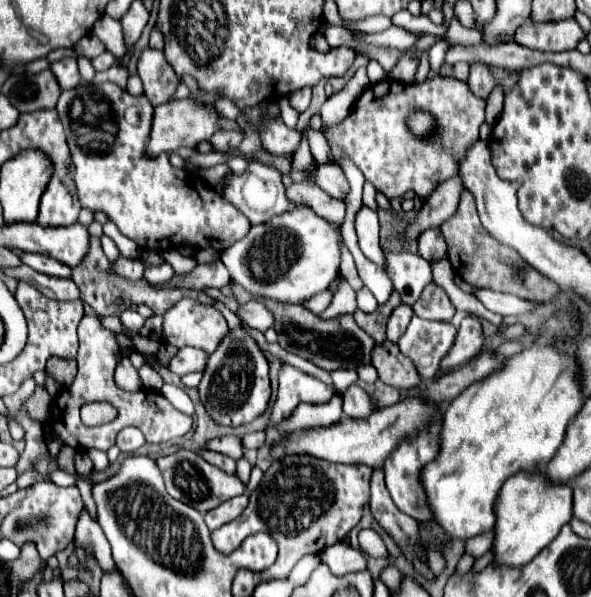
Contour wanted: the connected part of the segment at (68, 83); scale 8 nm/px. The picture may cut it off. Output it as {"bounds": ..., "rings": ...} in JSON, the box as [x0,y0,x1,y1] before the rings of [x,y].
{"bounds":[50,58,80,90],"rings":[[[74,58],[58,60],[50,66],[50,70],[54,72],[62,90],[70,90],[70,88],[76,88],[80,84],[80,74],[78,74],[78,66],[76,66]]]}

